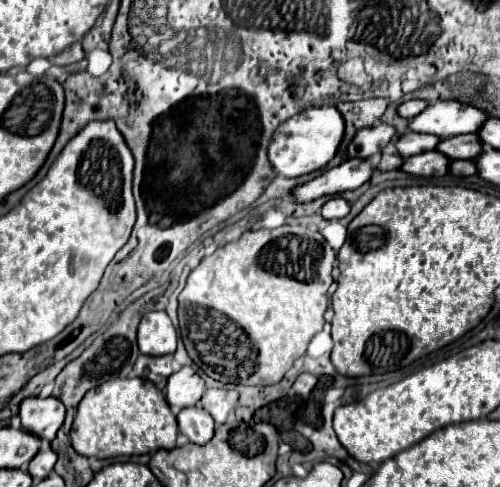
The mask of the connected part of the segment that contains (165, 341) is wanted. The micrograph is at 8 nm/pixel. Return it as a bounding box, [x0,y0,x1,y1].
[138,312,176,354]

